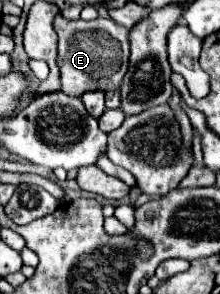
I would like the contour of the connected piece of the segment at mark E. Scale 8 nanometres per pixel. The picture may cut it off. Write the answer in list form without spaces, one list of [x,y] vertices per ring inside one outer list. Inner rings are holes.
[[[56,17],[54,29],[58,33],[58,67],[62,73],[62,91],[72,97],[80,97],[86,91],[112,91],[120,87],[122,77],[128,71],[128,29],[112,19],[94,21],[66,21]]]

